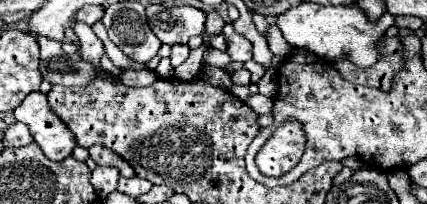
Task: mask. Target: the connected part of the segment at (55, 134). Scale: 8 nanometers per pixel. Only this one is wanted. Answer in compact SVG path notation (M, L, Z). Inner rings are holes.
M30 93L16 109L16 121L28 125L30 135L40 145L44 155L52 161L66 159L76 147L76 139L72 131L50 111L46 95Z

